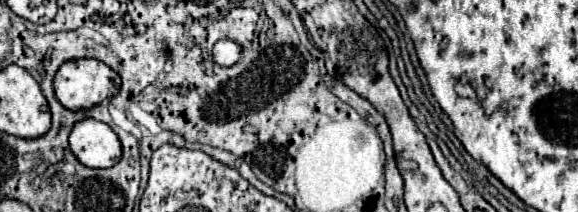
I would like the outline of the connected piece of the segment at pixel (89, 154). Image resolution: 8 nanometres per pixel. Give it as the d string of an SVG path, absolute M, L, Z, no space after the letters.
M94 118L76 122L70 134L70 150L88 168L110 168L122 156L122 144L114 130Z

